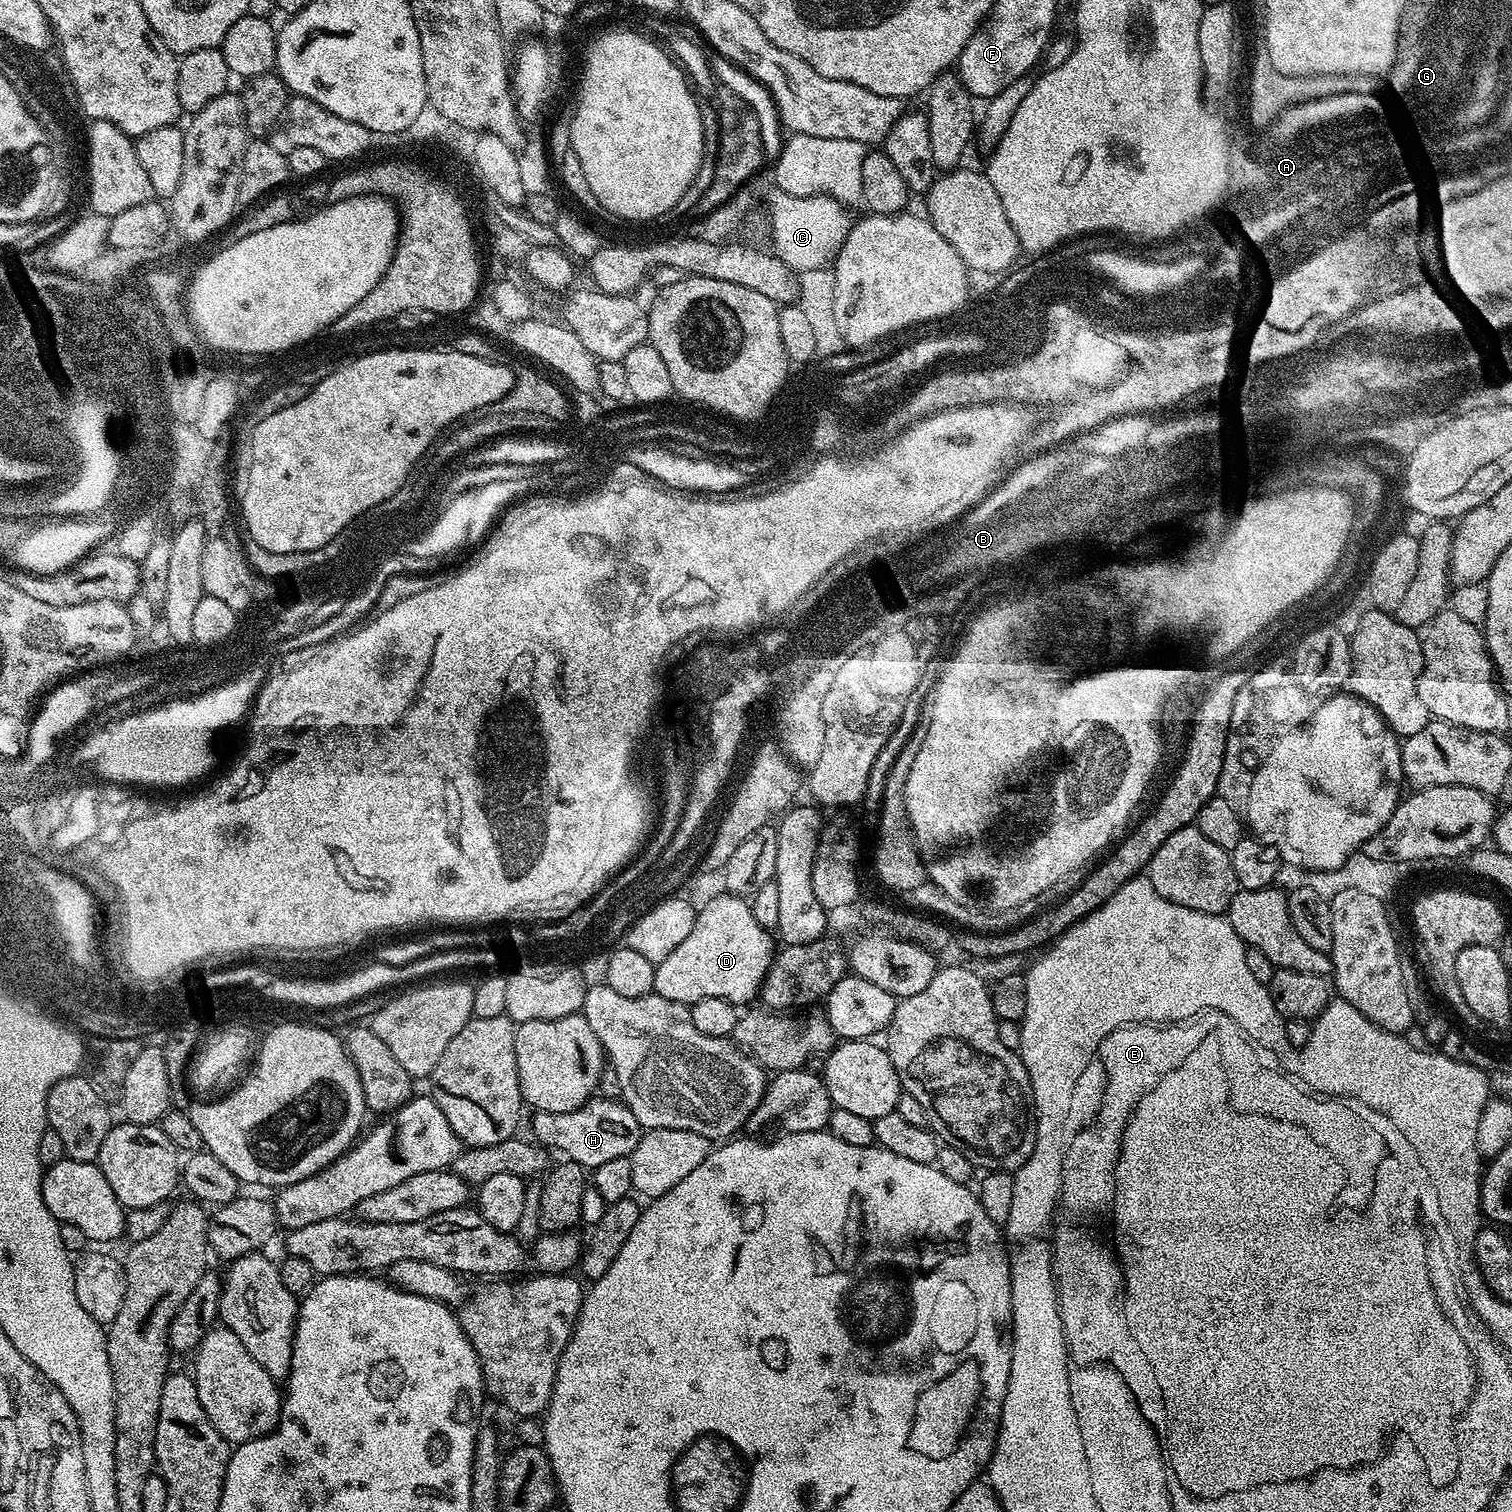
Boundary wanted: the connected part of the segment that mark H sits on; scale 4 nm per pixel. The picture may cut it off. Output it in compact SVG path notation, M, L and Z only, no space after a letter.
M602 1096L588 1100L575 1114L537 1111L534 1115L533 1139L541 1147L564 1152L569 1161L582 1165L586 1170L595 1170L606 1162L629 1157L644 1133L633 1112L621 1101Z

